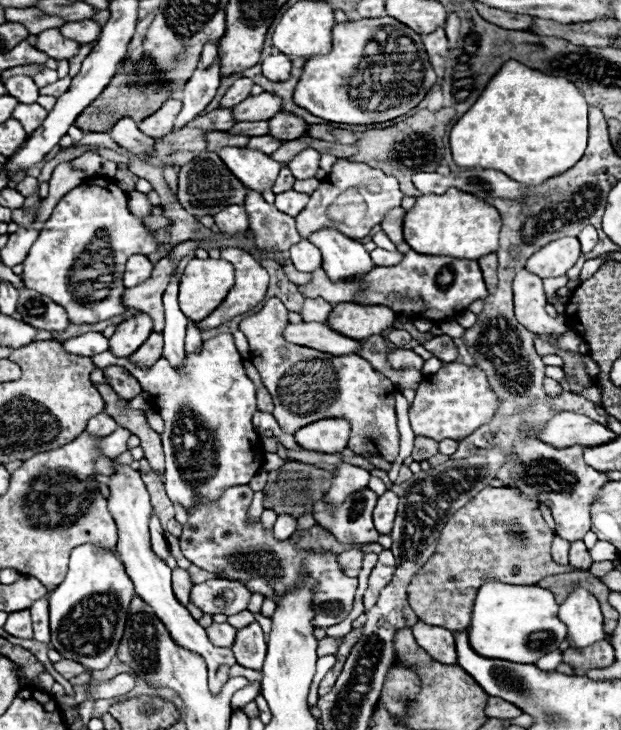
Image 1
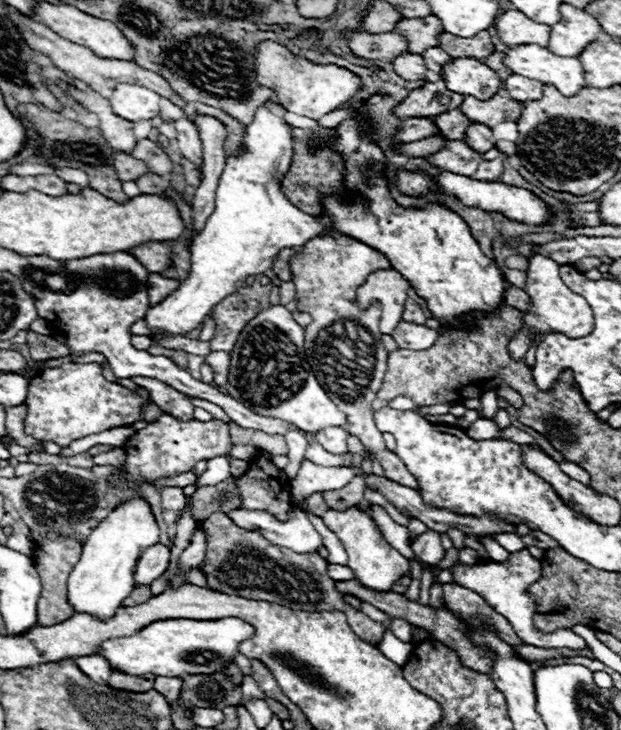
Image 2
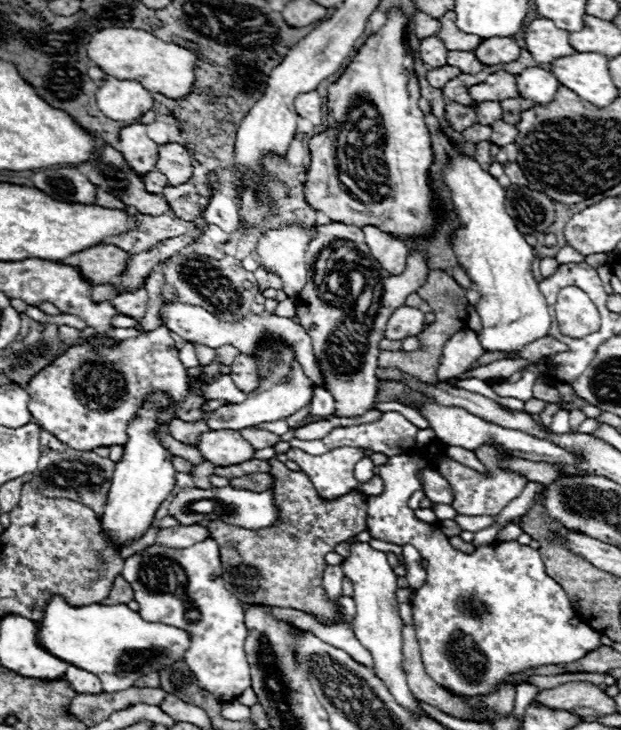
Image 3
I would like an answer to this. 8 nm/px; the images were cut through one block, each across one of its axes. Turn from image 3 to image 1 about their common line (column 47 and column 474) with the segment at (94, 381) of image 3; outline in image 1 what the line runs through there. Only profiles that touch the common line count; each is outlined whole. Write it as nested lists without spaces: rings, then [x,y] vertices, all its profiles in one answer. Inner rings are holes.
[[[458,362],[444,364],[436,374],[424,376],[420,388],[416,390],[414,404],[410,408],[410,424],[416,436],[432,440],[462,440],[480,426],[488,424],[498,408],[498,398],[490,390],[484,372],[476,366],[464,366]]]

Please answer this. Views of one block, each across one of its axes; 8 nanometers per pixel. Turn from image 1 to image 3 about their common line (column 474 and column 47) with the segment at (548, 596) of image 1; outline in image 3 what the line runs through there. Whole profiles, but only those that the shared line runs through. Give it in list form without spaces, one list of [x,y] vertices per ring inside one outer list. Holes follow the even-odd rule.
[[[52,596],[46,606],[44,606],[44,618],[36,622],[38,626],[38,644],[48,650],[52,656],[74,664],[82,670],[92,672],[94,676],[100,678],[104,684],[106,692],[122,692],[130,686],[134,686],[134,680],[148,672],[158,672],[166,666],[170,666],[176,660],[182,660],[182,654],[186,652],[190,644],[188,632],[176,628],[176,626],[166,626],[162,622],[146,622],[140,618],[138,612],[130,610],[126,604],[116,604],[116,606],[104,606],[104,604],[86,604],[86,606],[70,606],[62,596]]]

